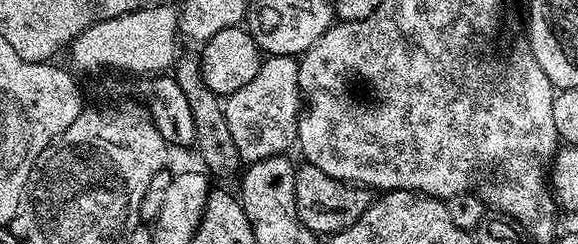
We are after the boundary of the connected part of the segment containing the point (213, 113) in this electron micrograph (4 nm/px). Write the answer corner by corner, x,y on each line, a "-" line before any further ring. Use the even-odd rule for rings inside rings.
180,52
175,58
173,76
177,87
181,87
181,91
185,91
185,99
189,102
189,108
193,115
193,127
195,128
194,148
199,149
200,155
203,156
202,168
215,177
217,175
219,177
233,176
232,178
234,178
241,169
239,152
233,143
233,134
229,132
229,123
225,123
225,111
220,94
209,91
203,78
200,54
198,52

